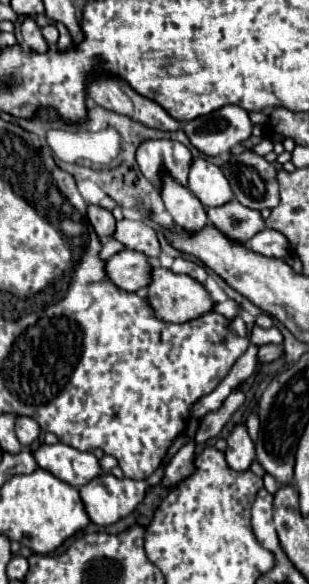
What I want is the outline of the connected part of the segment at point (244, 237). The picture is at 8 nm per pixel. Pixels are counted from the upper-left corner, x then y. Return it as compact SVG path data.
M235 199L221 207L205 207L205 211L213 227L217 227L235 243L245 245L253 235L265 231L265 219L261 217L261 211L249 209Z

